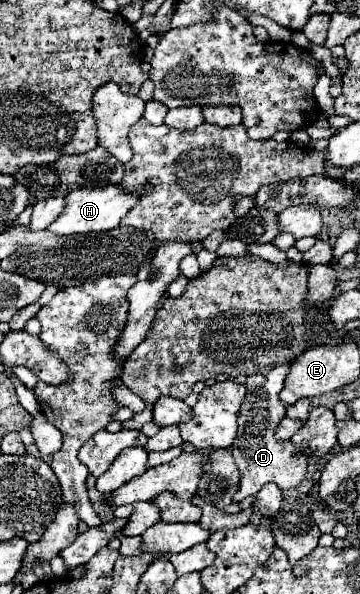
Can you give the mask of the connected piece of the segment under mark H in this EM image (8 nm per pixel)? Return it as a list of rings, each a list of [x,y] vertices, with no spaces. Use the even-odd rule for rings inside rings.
[[[106,186],[106,188],[80,188],[76,192],[70,192],[66,196],[66,206],[62,214],[48,226],[50,232],[56,236],[74,236],[74,234],[90,234],[90,232],[108,232],[116,228],[122,220],[122,216],[136,204],[136,194],[124,194],[118,186]]]

